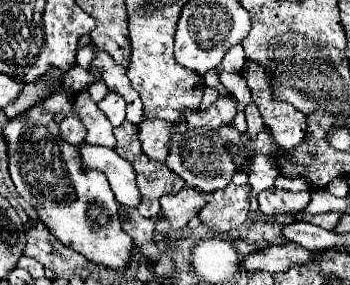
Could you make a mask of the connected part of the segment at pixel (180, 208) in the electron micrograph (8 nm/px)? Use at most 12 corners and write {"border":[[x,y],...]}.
{"border":[[194,187],[164,195],[160,205],[174,229],[186,227],[206,199]]}

